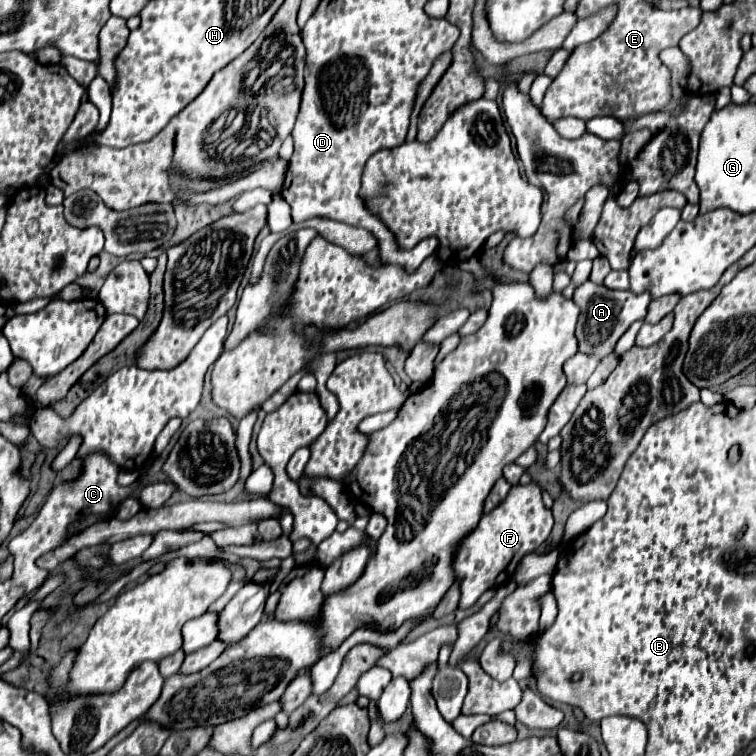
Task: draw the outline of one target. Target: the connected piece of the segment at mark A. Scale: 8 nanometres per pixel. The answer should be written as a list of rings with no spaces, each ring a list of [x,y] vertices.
[[[590,279],[574,289],[572,299],[580,307],[580,317],[576,327],[578,349],[584,353],[594,353],[600,359],[614,351],[616,341],[636,319],[646,317],[648,305],[650,305],[650,295],[646,295],[646,291],[642,295],[634,295],[632,291],[614,291],[614,289],[608,289],[606,285],[596,285]]]

